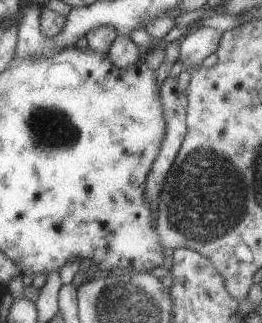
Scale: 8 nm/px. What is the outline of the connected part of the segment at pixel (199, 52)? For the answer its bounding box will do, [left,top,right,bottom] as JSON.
[178,27,222,70]

